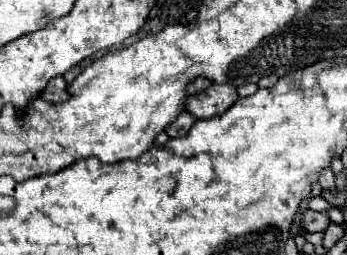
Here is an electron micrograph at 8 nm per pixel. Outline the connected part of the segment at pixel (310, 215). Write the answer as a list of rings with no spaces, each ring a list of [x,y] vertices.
[[[306,210],[300,218],[300,224],[304,230],[308,232],[324,232],[328,222],[328,216],[324,212],[314,212],[314,210]]]

